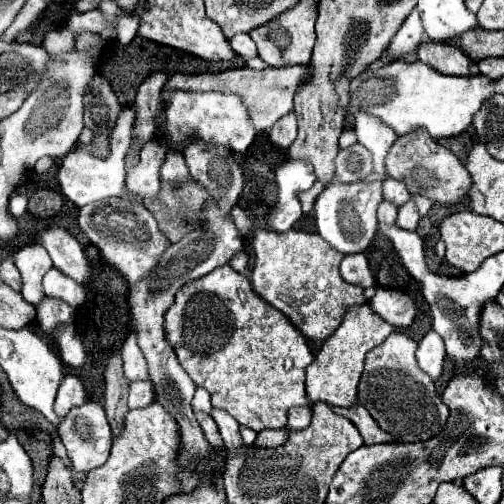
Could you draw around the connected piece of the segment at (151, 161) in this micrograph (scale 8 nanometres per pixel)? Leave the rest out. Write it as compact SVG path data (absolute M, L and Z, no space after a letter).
M159 138L147 142L139 152L139 164L127 174L127 188L141 198L155 198L161 184L161 164L167 154L167 144Z

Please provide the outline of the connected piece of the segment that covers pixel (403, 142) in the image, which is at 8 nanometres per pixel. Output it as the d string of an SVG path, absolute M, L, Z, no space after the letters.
M425 130L399 136L385 158L385 168L391 178L403 180L411 194L427 196L437 204L457 204L469 196L471 174L459 162L459 158L445 146L437 144Z

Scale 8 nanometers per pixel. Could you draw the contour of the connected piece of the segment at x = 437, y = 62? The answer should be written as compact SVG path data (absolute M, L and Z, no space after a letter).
M421 42L417 48L417 58L433 66L441 74L451 74L451 76L471 74L471 64L467 68L467 56L457 46L451 46L451 44Z

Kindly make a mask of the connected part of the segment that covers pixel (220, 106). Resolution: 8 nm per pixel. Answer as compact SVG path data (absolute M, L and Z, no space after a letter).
M175 92L165 102L165 116L167 116L167 142L191 142L193 138L213 142L213 144L227 144L233 152L245 152L253 138L255 130L249 124L247 110L239 96L235 94L219 94L219 92Z

